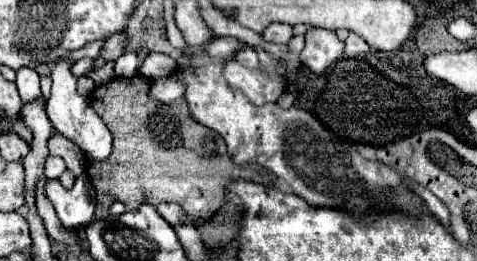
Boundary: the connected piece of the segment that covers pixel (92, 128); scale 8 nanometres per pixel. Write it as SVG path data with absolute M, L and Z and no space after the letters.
M57 62L55 68L51 70L53 88L51 88L51 96L47 100L47 114L59 134L63 134L71 142L75 142L87 156L91 156L95 160L105 160L111 154L111 132L107 130L105 122L93 112L89 98L85 98L77 92L77 78L69 72L69 66L71 66L71 62Z

